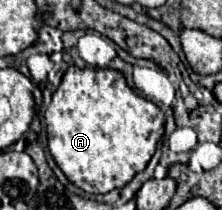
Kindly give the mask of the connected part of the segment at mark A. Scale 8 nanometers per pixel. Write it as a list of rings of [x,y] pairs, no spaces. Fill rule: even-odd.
[[[70,67],[60,87],[52,95],[52,103],[46,109],[46,131],[48,149],[62,173],[86,193],[108,193],[116,187],[124,187],[132,177],[148,165],[156,151],[156,143],[164,135],[164,113],[142,95],[134,93],[124,77],[112,69],[90,69],[90,67]]]

